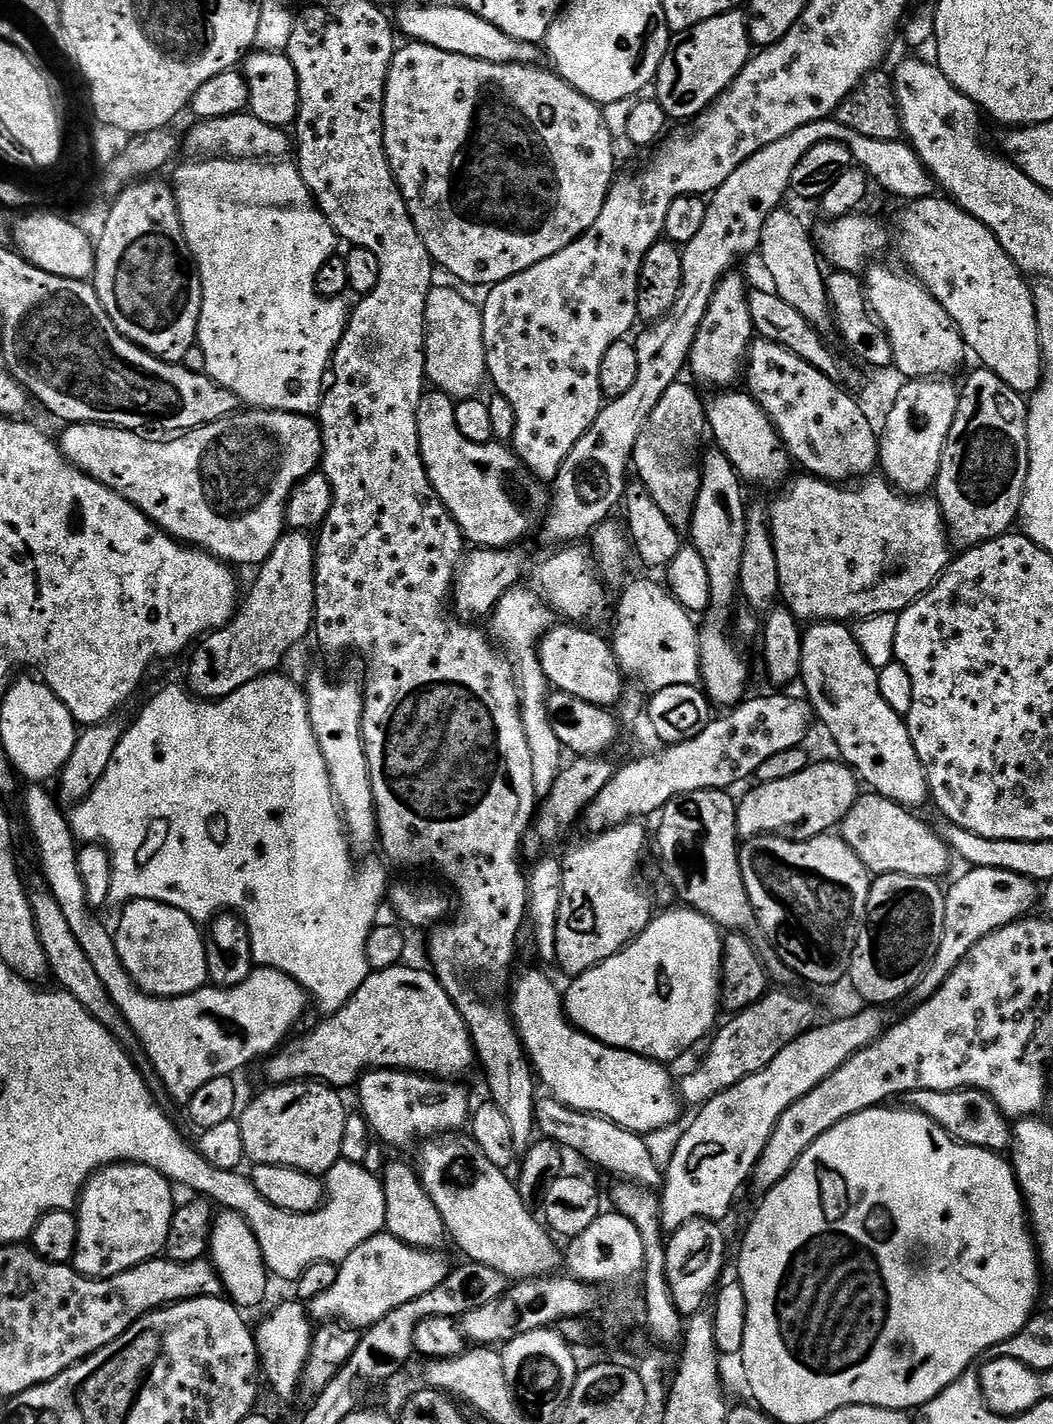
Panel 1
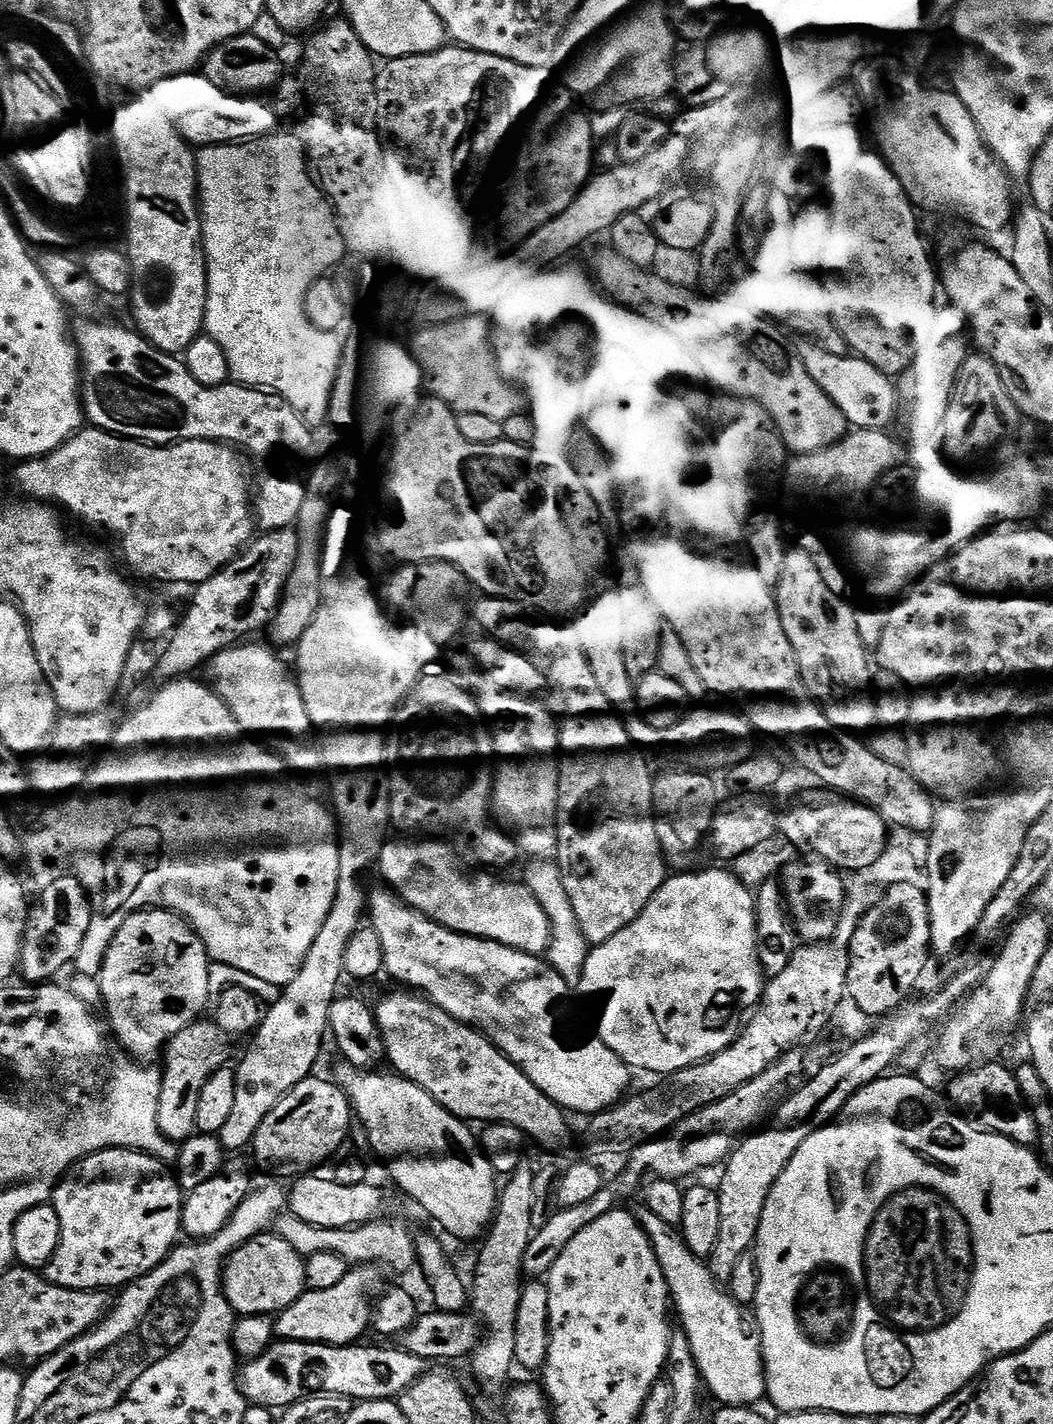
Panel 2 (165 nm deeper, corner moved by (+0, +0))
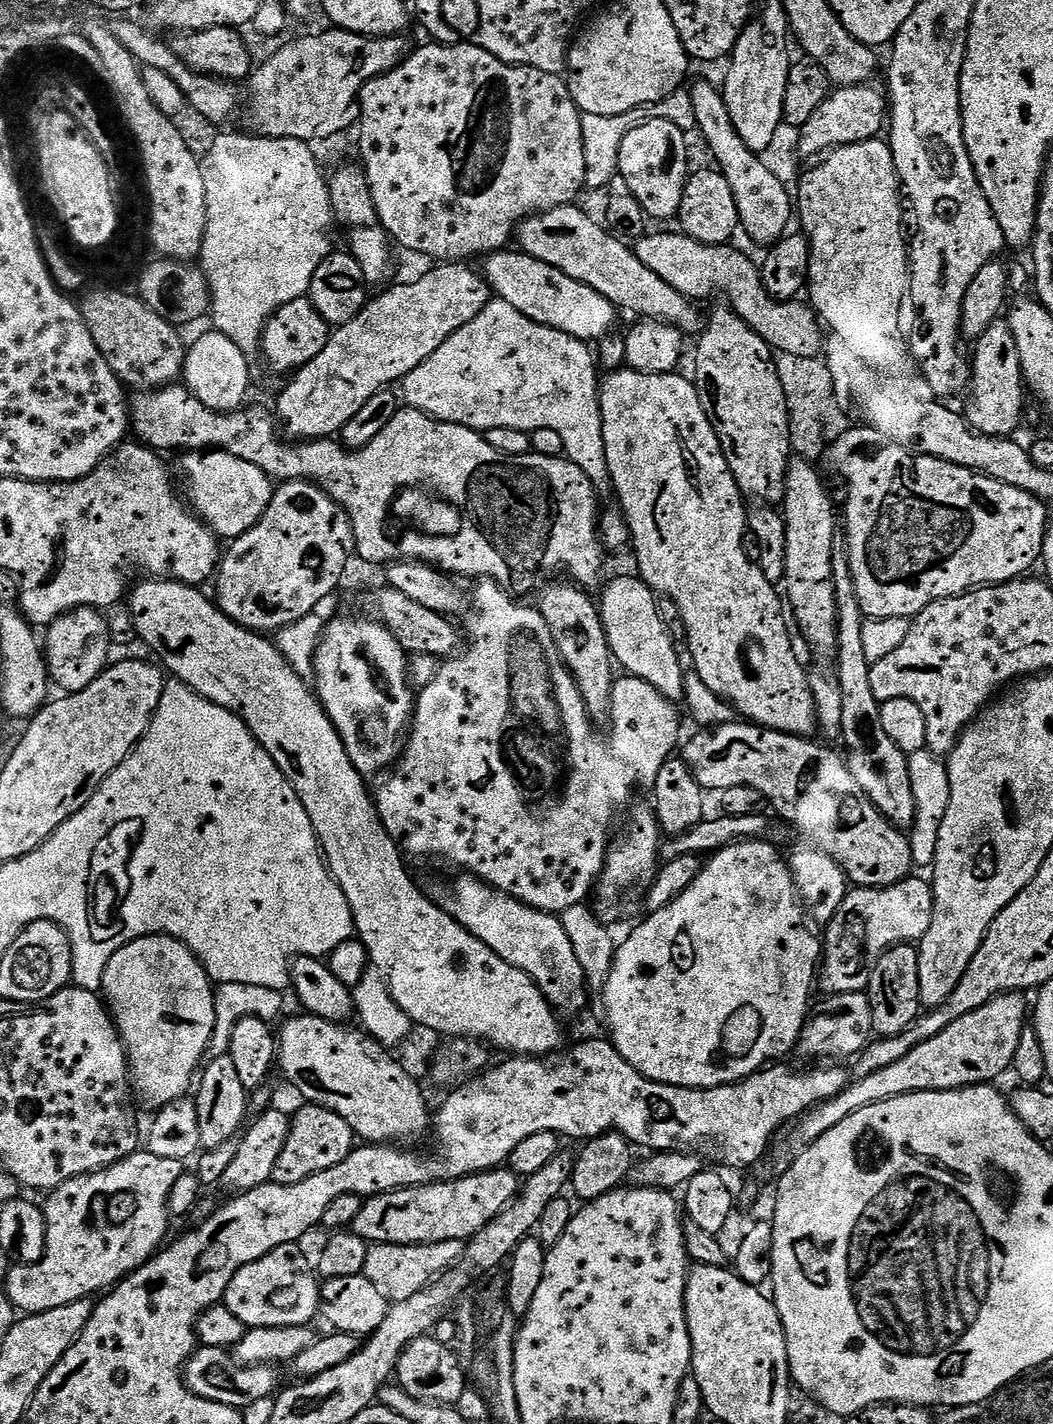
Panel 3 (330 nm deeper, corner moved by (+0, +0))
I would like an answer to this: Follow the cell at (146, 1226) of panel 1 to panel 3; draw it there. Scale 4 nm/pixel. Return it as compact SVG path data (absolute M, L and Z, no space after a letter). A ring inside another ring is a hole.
M137 1150L109 1168L67 1180L47 1193L45 1200L48 1201L42 1204L46 1218L46 1254L36 1264L9 1267L8 1277L2 1285L2 1291L8 1295L13 1309L20 1314L54 1310L70 1302L95 1297L95 1292L103 1293L119 1284L131 1272L137 1272L146 1261L161 1251L162 1245L169 1239L170 1190L174 1190L174 1182L178 1182L185 1170L183 1160L158 1158L158 1154L153 1152Z

